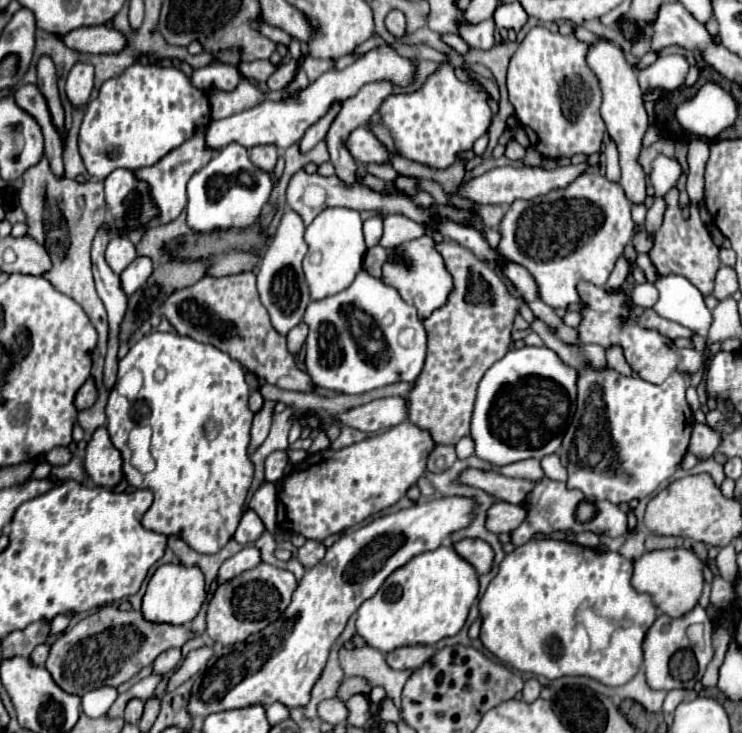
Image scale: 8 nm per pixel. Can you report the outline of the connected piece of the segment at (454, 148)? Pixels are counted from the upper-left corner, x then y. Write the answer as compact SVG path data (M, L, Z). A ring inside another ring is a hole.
M444 64L418 92L388 96L380 106L380 114L384 126L396 140L400 156L426 164L430 168L444 170L456 162L458 152L470 150L474 140L486 134L492 118L486 96L488 94L480 88L478 82L460 82L452 66Z

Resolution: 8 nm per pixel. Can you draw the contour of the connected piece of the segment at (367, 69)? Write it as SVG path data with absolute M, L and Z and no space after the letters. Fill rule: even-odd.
M390 44L376 46L370 52L366 52L364 56L360 56L356 62L346 66L344 70L334 68L334 70L324 72L312 84L298 90L294 96L290 92L286 92L280 100L262 100L254 108L248 108L244 112L224 118L224 120L214 120L206 134L206 144L212 150L220 150L222 146L226 146L230 142L238 142L244 148L252 148L258 144L274 144L278 148L288 148L288 146L296 144L312 124L316 124L320 118L324 118L326 112L334 104L354 98L364 84L386 80L398 88L404 88L416 80L416 70L418 68L416 68L414 60L398 54L394 50L394 46L390 46Z

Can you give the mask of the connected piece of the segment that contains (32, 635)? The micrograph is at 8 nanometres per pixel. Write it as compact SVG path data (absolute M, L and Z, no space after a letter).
M38 620L24 630L14 630L2 640L2 656L30 656L30 652L46 642L50 634L50 620Z

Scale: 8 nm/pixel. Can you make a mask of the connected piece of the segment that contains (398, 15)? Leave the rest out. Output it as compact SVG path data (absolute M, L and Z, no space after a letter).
M392 10L388 16L386 16L386 28L392 36L396 38L402 38L406 36L406 18L400 10Z

